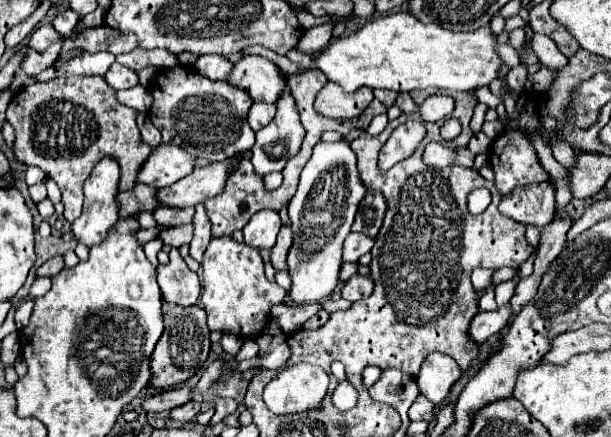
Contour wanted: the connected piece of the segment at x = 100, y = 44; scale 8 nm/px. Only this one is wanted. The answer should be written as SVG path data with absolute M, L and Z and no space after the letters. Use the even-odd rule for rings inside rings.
M98 25L98 27L86 29L78 39L65 40L62 44L62 53L84 49L86 53L110 51L114 55L120 55L136 49L136 45L138 43L132 33L122 33L122 31L110 29L108 25Z

